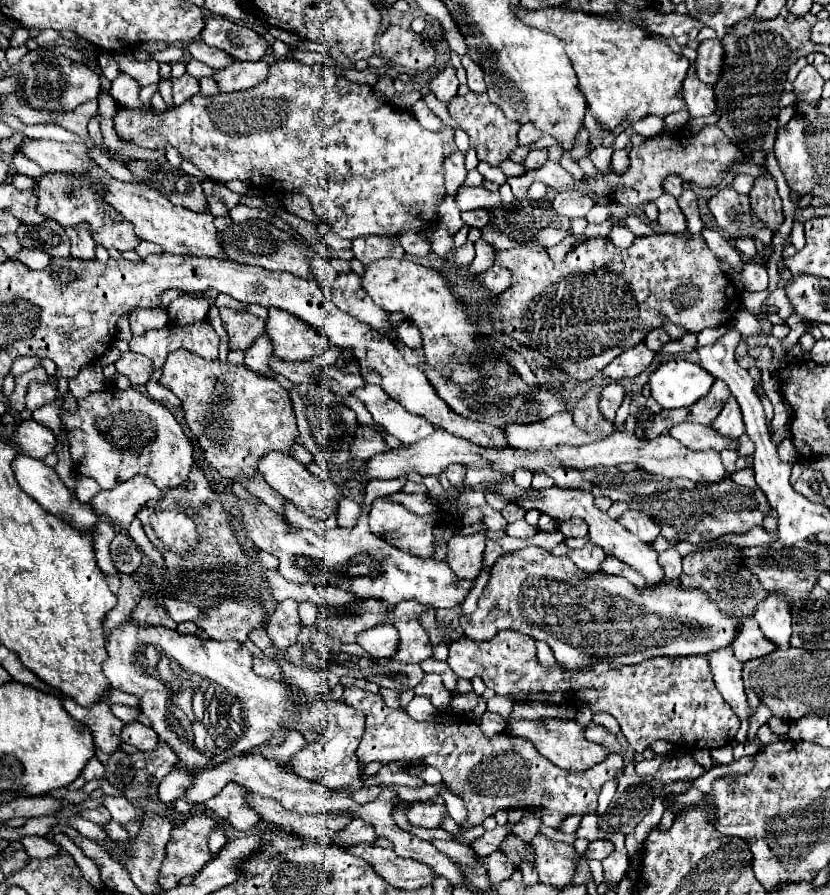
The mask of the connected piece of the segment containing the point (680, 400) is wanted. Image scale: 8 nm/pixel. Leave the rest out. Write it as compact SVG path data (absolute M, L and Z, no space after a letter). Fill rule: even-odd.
M666 359L650 375L652 397L664 409L688 407L702 399L714 383L714 377L698 363L684 359Z

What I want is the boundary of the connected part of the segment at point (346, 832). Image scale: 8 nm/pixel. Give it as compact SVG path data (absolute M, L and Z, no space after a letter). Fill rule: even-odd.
M352 819L344 829L336 831L332 843L340 847L354 847L358 843L372 843L376 839L372 825L364 823L362 819Z

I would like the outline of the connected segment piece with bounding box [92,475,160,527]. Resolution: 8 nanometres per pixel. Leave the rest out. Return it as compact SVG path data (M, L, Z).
M136 475L114 489L102 489L94 495L92 505L100 515L106 515L116 527L128 527L134 515L146 505L150 499L158 499L160 489L152 485L152 481Z

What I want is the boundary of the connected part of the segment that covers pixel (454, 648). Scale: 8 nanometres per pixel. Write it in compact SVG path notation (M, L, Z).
M498 631L492 641L470 641L458 639L450 645L448 661L450 669L456 677L472 679L474 675L482 677L486 687L494 689L498 695L512 695L516 701L544 701L544 703L558 703L582 707L588 703L594 713L606 711L616 717L624 737L628 739L630 747L636 753L642 753L650 743L664 739L674 743L676 747L688 749L716 749L730 745L738 727L740 719L732 711L730 703L724 701L716 685L712 683L712 675L708 675L708 661L704 655L692 657L654 657L646 659L638 665L614 665L614 663L596 663L596 667L588 667L588 671L564 671L564 667L556 665L552 669L544 669L536 659L536 641L518 631Z

